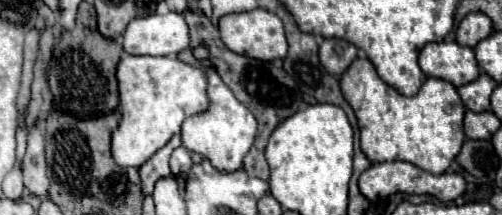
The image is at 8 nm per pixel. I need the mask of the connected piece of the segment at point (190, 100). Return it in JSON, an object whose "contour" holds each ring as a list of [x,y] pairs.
{"contour":[[[123,55],[117,65],[121,121],[111,137],[113,159],[121,167],[139,169],[157,149],[181,131],[185,117],[207,107],[207,83],[201,67],[171,57]]]}

